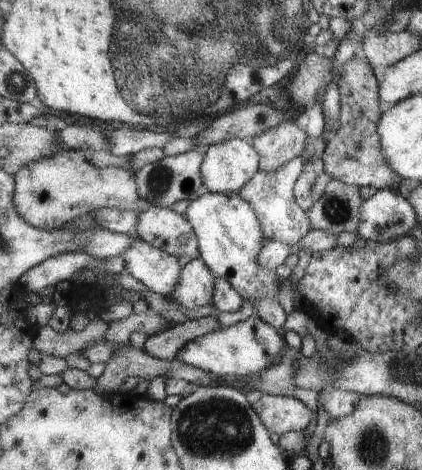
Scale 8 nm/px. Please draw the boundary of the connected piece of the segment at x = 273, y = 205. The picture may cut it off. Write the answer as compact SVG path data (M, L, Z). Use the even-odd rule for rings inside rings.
M299 156L276 171L258 171L251 181L238 191L240 197L254 207L254 211L260 219L260 225L262 225L262 233L270 241L274 239L274 241L282 241L286 245L294 245L311 230L308 214L298 205L293 192L305 161L302 156Z

